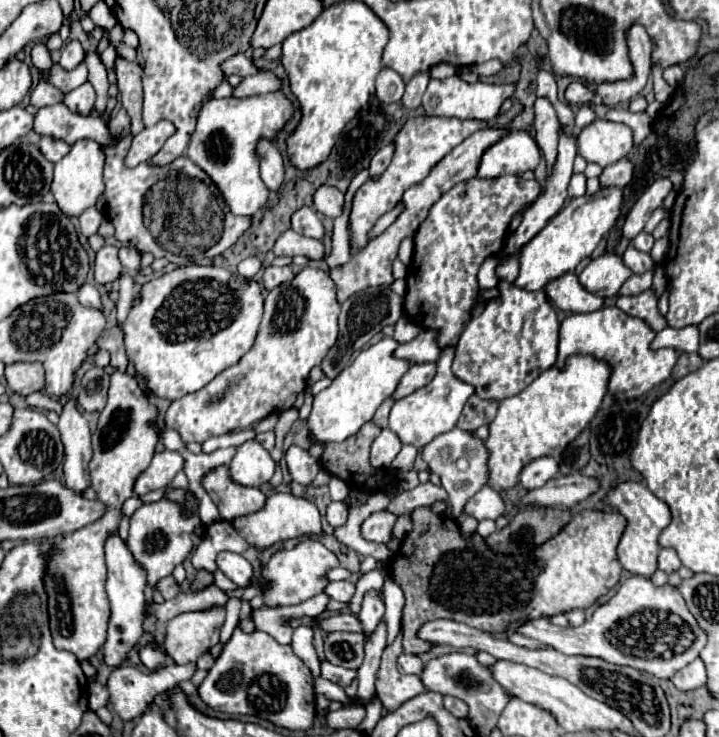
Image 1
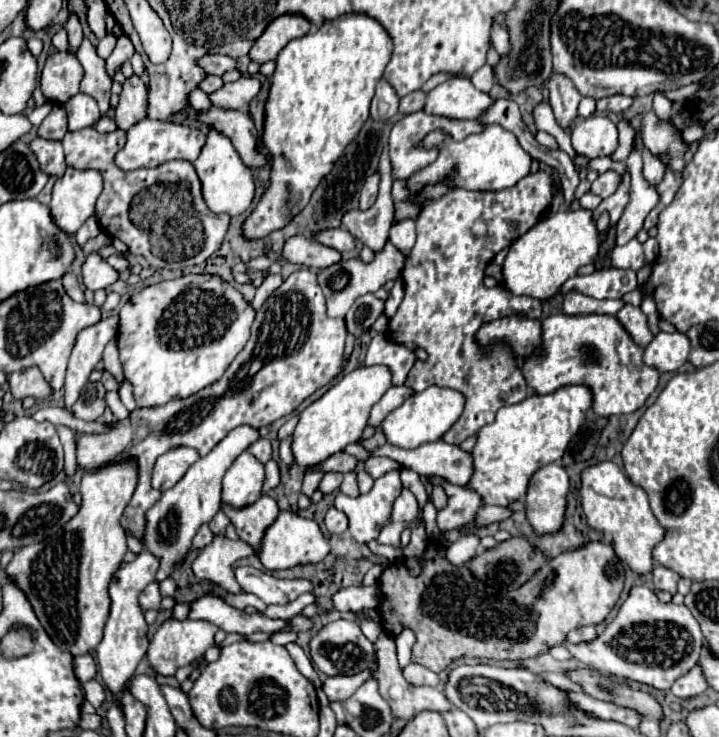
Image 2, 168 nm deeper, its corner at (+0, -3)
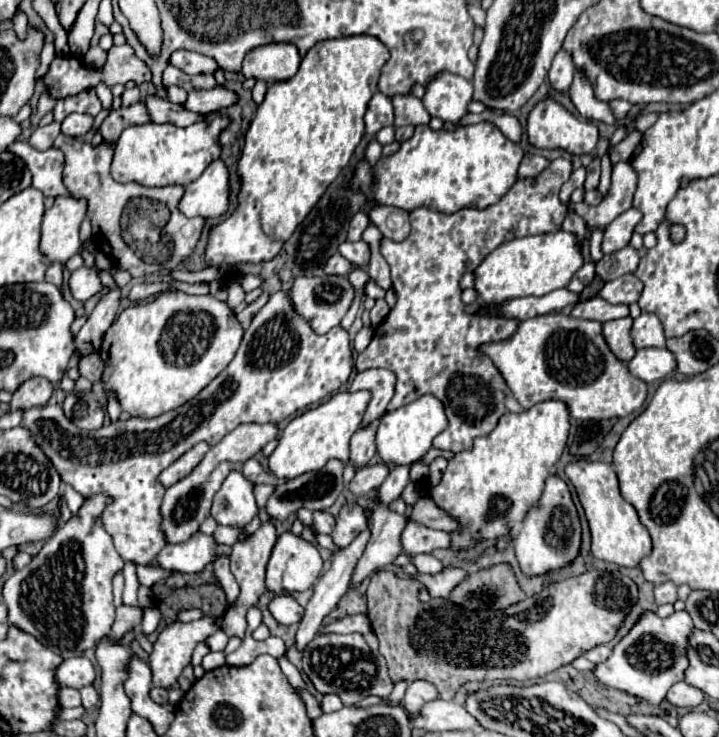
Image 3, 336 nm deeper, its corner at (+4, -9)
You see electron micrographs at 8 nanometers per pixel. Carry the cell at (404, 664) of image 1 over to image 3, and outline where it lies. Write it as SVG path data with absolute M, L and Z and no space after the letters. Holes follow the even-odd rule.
M417 679L417 681L409 683L407 693L403 697L403 703L405 703L409 713L417 713L423 707L423 703L427 703L431 699L437 699L437 697L439 697L439 693L437 693L437 689L429 681Z

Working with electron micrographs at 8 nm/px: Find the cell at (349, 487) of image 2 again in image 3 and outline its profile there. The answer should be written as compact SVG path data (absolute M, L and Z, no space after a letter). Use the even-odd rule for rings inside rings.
M337 391L315 409L297 415L279 435L279 445L269 457L269 469L277 479L293 479L309 471L319 471L329 459L349 461L349 439L357 431L371 401L369 391Z

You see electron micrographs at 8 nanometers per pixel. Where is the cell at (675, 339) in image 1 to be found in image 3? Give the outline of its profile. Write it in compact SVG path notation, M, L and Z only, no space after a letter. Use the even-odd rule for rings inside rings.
M639 349L637 355L629 361L633 377L639 377L647 383L661 381L677 369L675 355L669 349Z

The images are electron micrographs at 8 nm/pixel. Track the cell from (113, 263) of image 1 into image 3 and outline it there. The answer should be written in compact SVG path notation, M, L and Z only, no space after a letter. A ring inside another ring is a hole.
M81 267L71 273L69 287L71 287L71 293L75 299L87 301L89 297L93 297L95 293L99 293L103 289L103 283L101 283L99 271L95 267Z

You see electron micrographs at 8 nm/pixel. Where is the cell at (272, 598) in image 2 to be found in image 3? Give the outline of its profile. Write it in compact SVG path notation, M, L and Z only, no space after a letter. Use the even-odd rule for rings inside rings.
M287 593L275 595L269 601L269 613L283 625L291 625L291 623L299 623L303 617L303 607Z

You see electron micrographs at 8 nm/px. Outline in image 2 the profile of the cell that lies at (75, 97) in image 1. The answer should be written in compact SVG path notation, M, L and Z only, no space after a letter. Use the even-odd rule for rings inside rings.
M77 93L75 97L71 97L65 103L65 109L69 115L69 131L93 127L101 117L101 111L99 111L95 99L89 95L83 95L83 93Z

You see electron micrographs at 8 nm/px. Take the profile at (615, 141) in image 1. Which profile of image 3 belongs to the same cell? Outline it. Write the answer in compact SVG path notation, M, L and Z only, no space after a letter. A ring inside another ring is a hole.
M551 99L541 101L529 115L527 123L529 141L539 149L565 149L571 155L585 155L591 153L597 147L599 141L599 129L592 121L579 121L569 111L565 111L561 105L557 105Z

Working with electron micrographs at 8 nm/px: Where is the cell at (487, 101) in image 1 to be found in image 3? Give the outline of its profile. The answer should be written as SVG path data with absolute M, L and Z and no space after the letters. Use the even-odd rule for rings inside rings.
M441 73L427 85L427 93L423 97L423 105L431 117L439 117L443 121L461 121L469 111L467 105L473 101L473 83L453 75Z

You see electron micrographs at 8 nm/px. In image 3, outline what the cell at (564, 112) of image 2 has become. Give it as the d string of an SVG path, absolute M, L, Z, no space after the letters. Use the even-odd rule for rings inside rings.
M559 51L551 63L551 69L549 69L549 83L551 83L551 89L563 93L563 95L569 95L571 91L571 83L573 83L573 75L575 75L575 67L571 63L571 57L567 51Z

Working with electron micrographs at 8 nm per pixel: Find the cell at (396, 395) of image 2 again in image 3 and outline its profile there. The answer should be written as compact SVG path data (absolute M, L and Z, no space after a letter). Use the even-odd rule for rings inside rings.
M381 417L365 427L359 427L351 437L351 463L357 467L367 465L367 461L375 455L375 431L379 427L379 421Z

